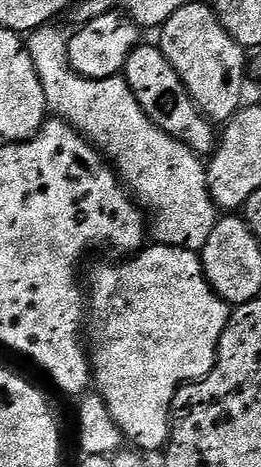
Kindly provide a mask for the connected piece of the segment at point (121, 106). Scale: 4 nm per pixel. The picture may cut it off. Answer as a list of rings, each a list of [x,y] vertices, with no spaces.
[[[42,26],[29,33],[25,39],[25,51],[32,55],[32,61],[38,70],[49,113],[76,129],[115,168],[120,183],[128,189],[136,203],[146,209],[150,217],[150,236],[155,243],[185,248],[197,254],[203,253],[210,238],[210,230],[214,230],[218,219],[218,209],[208,189],[205,161],[197,153],[191,152],[185,144],[154,126],[154,122],[150,122],[123,75],[101,80],[87,80],[85,76],[78,75],[68,61],[67,39],[56,40],[56,33],[60,30],[55,27],[53,32],[44,32]]]

